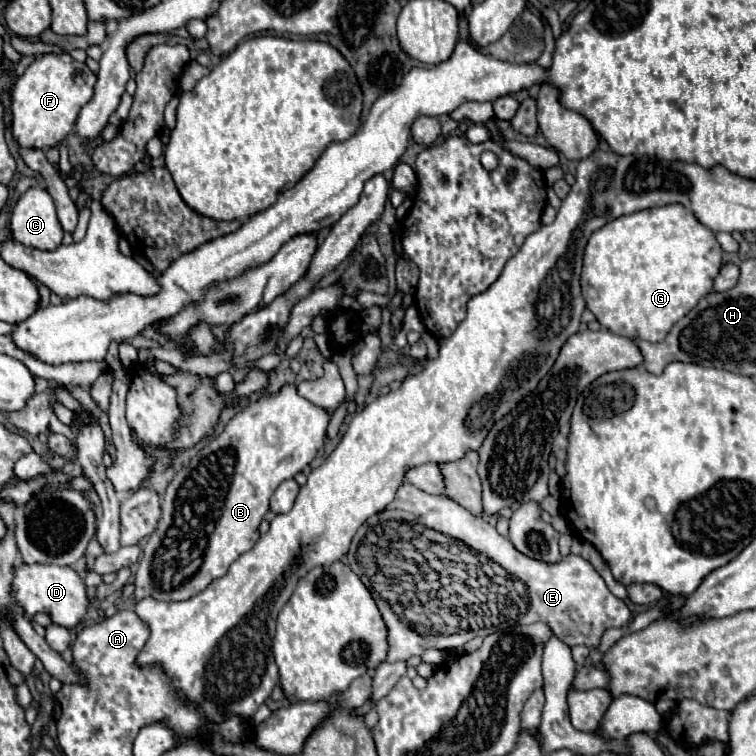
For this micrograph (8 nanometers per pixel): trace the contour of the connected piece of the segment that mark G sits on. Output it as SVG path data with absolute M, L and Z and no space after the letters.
M669 204L647 208L615 218L591 234L583 254L581 292L587 302L587 310L591 310L599 324L609 332L625 338L661 342L669 328L683 318L703 294L711 292L713 280L723 264L721 256L723 250L715 240L713 230L697 222L697 218L683 206Z

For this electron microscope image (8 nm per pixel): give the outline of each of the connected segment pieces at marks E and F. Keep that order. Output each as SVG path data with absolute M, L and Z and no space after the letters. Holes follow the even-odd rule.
M409 482L401 484L387 510L371 516L357 530L347 558L351 570L371 592L387 624L389 652L385 662L421 656L427 648L459 648L469 638L485 638L487 634L533 622L549 624L555 636L567 646L581 644L595 648L607 628L621 628L631 618L627 604L611 594L605 580L581 556L569 554L557 564L527 558L511 546L509 538L501 536L495 526L483 518L475 518L449 498L427 494ZM501 578L505 578L505 584L499 582Z
M65 52L43 54L41 58L37 58L25 70L25 74L17 78L11 90L11 132L15 142L21 148L47 150L65 140L75 126L79 110L91 100L95 82L97 76L87 68L87 64L73 60Z

